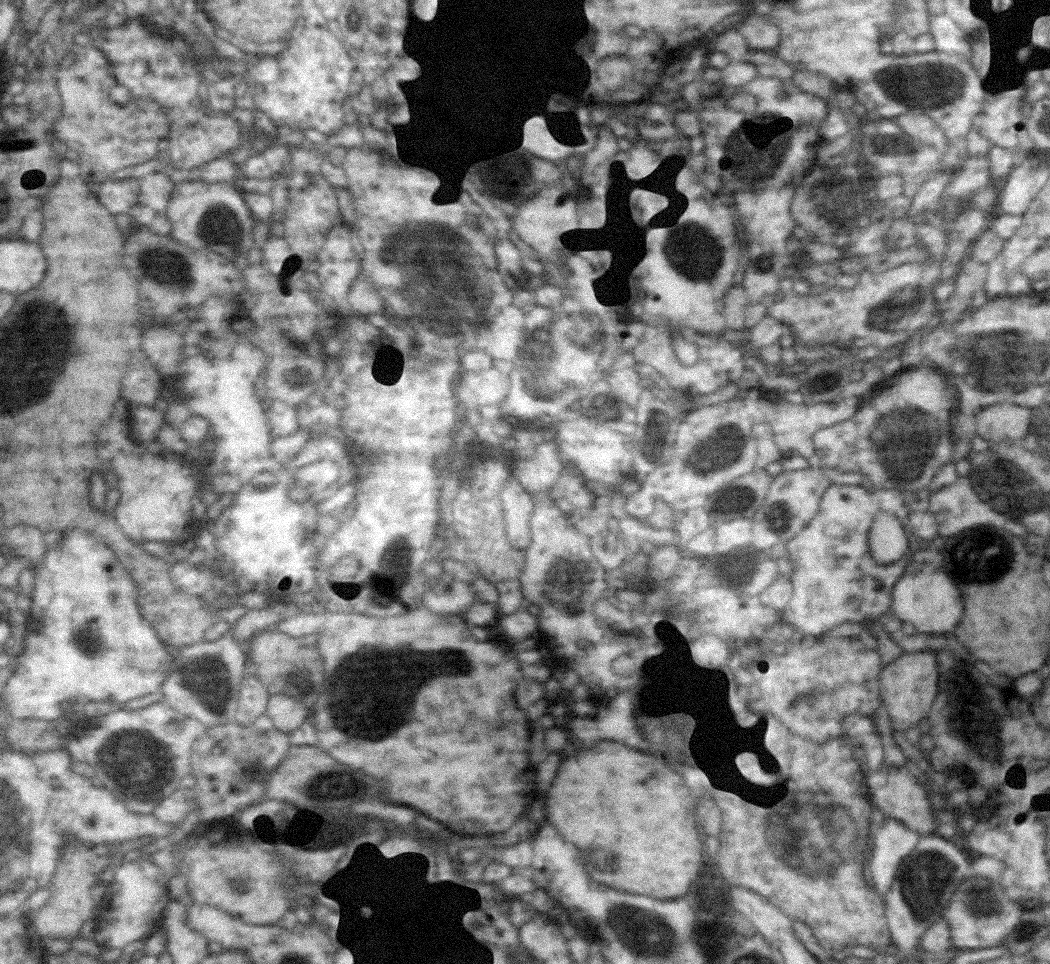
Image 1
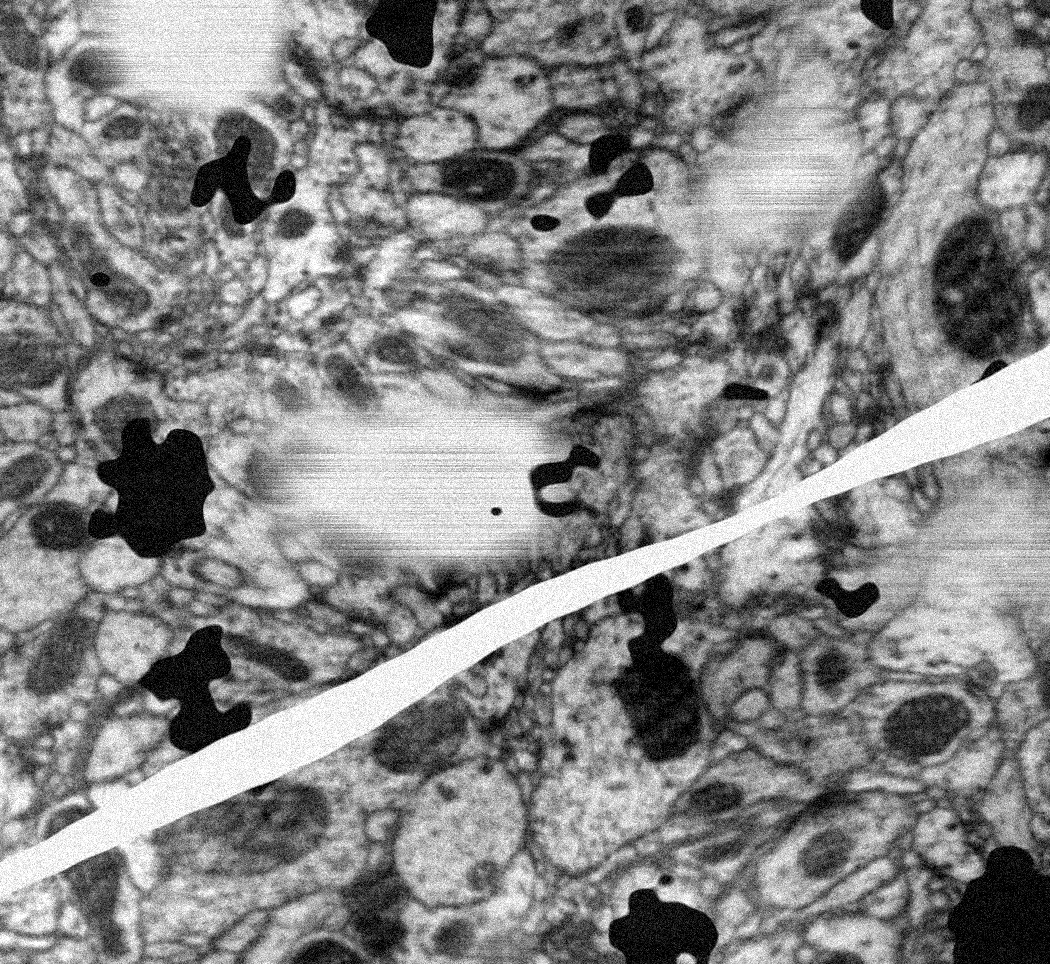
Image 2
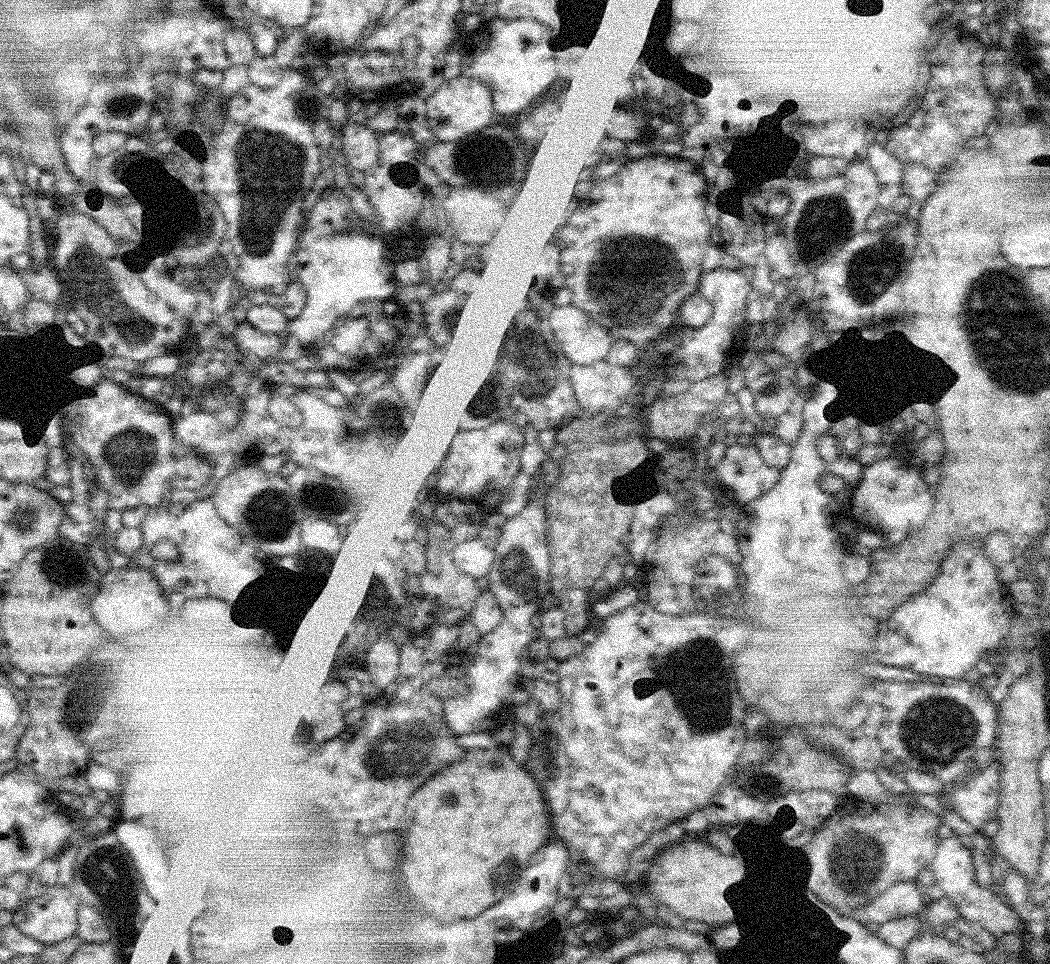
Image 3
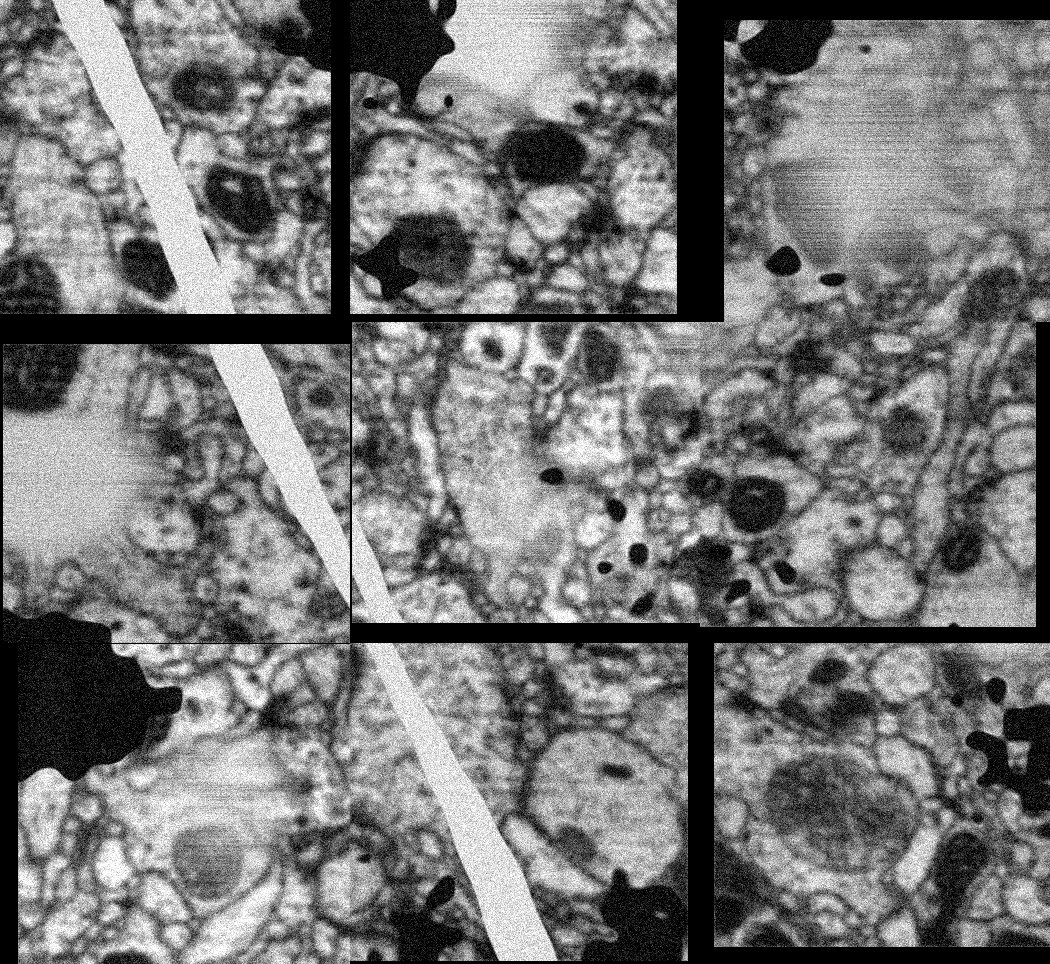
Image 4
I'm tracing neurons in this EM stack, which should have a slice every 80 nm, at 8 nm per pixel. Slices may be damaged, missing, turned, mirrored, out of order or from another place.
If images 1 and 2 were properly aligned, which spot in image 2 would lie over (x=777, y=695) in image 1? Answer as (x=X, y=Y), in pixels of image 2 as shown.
(x=320, y=665)

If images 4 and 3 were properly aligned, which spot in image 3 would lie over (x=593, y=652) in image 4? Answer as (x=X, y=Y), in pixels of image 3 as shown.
(x=464, y=665)

